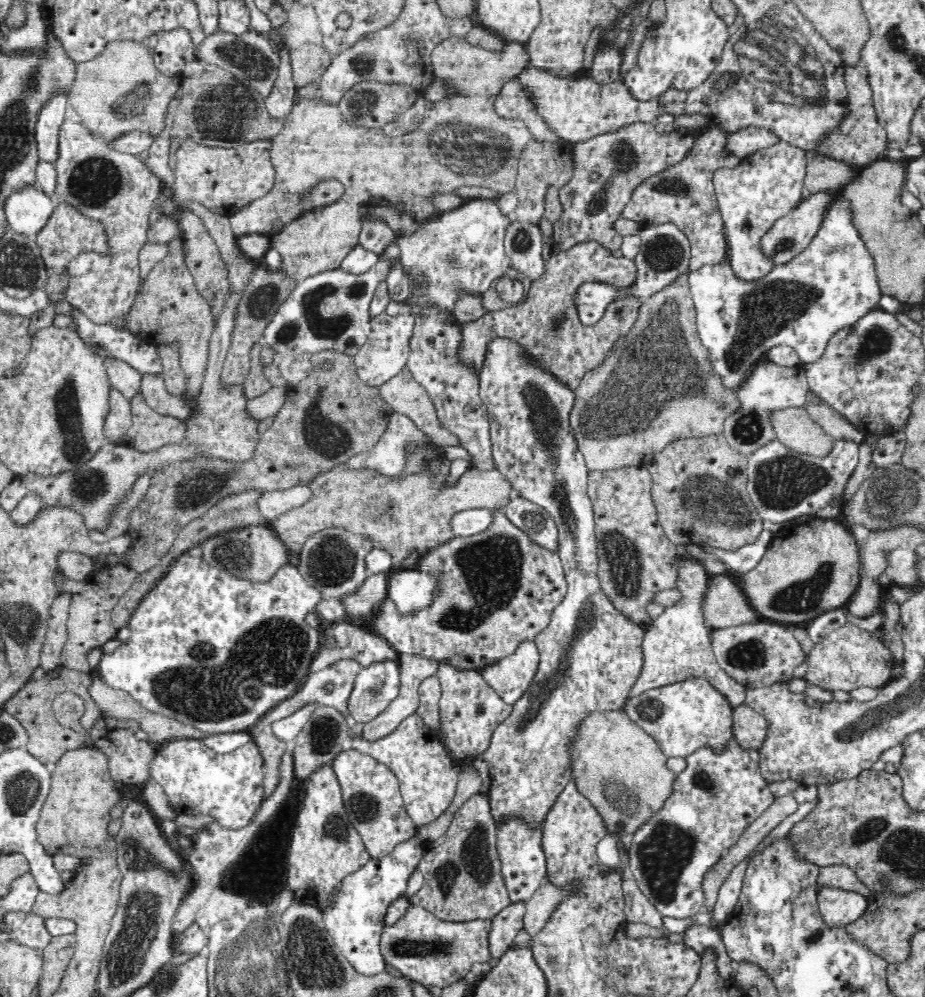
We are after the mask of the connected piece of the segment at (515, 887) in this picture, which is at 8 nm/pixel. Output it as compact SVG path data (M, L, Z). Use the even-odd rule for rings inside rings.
M510 822L502 830L498 830L497 851L509 898L511 901L524 899L525 902L528 902L535 890L547 882L547 880L543 880L547 864L544 850L542 850L542 830L540 832L528 832L522 824Z

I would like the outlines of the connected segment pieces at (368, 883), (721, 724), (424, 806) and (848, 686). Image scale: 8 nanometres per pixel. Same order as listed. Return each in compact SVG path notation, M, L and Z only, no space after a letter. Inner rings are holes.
M412 835L408 841L401 842L392 852L382 858L371 858L356 872L342 878L342 882L334 888L334 904L328 902L322 906L322 920L334 938L336 946L342 950L344 958L356 968L356 972L366 976L376 976L385 968L380 951L382 926L386 922L387 909L406 892L406 885L412 872L419 866L425 849L423 841Z
M690 677L668 686L650 687L637 695L627 697L621 703L621 709L657 742L659 749L667 758L685 757L700 745L712 745L719 753L723 744L733 734L733 708L722 693L705 678L698 677Z
M411 713L386 735L366 739L364 731L359 737L347 736L349 748L368 753L372 758L388 766L400 783L401 797L407 816L416 828L424 828L449 808L455 796L458 765L452 762L434 731L425 724L421 715Z
M851 622L830 632L820 644L815 644L806 662L808 670L804 678L807 684L814 684L835 694L847 695L860 686L881 689L889 682L895 667L899 666L876 632L867 632Z

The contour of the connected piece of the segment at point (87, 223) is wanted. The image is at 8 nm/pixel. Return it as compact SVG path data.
M60 204L56 209L53 210L48 222L46 223L46 226L36 234L35 240L40 245L40 250L42 253L42 259L44 259L44 263L46 263L46 269L48 269L48 276L50 276L50 272L52 273L63 273L67 270L68 263L74 258L75 255L82 253L86 250L92 250L96 249L96 251L105 251L107 248L105 248L105 244L103 242L106 240L105 237L100 235L100 226L98 221L94 221L91 219L88 219L84 216L82 216L82 213L75 212L74 208L71 208L71 206L67 206L67 204Z

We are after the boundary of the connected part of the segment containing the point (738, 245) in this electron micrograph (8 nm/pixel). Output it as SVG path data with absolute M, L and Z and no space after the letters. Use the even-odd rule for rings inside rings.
M786 141L755 150L734 169L722 169L714 176L713 189L723 218L727 260L731 272L742 281L758 281L775 266L759 252L762 236L770 226L794 210L803 198L807 170L806 151Z

